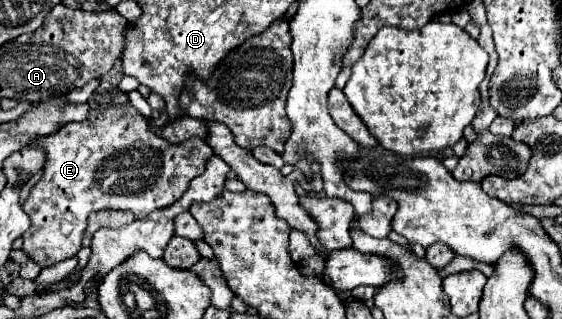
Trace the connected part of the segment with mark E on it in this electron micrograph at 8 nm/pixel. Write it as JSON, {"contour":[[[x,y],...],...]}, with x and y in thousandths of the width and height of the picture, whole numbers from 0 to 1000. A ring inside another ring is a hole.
{"contour":[[[226,326],[226,339],[158,345],[155,376],[116,389],[105,414],[69,433],[62,451],[84,470],[84,502],[77,527],[80,564],[62,577],[55,614],[41,646],[41,658],[55,683],[55,715],[41,734],[41,790],[48,796],[52,815],[66,821],[73,840],[87,840],[101,821],[137,803],[137,790],[144,784],[144,746],[155,715],[155,677],[162,665],[201,652],[201,658],[233,658],[244,683],[265,677],[272,658],[294,652],[308,639],[319,614],[326,614],[326,602],[336,589],[336,571],[347,552],[361,545],[368,502],[379,489],[375,458],[354,433],[333,439],[329,451],[319,458],[283,433],[265,401],[258,364],[247,357],[244,339],[233,326]]]}

